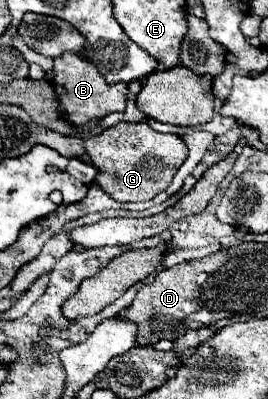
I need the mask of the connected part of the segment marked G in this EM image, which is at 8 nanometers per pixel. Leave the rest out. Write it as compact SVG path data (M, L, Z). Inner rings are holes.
M119 122L97 136L89 136L85 140L85 150L97 168L95 182L119 202L141 202L155 198L171 184L179 166L187 158L187 146L179 136L157 132L149 124L129 122Z

